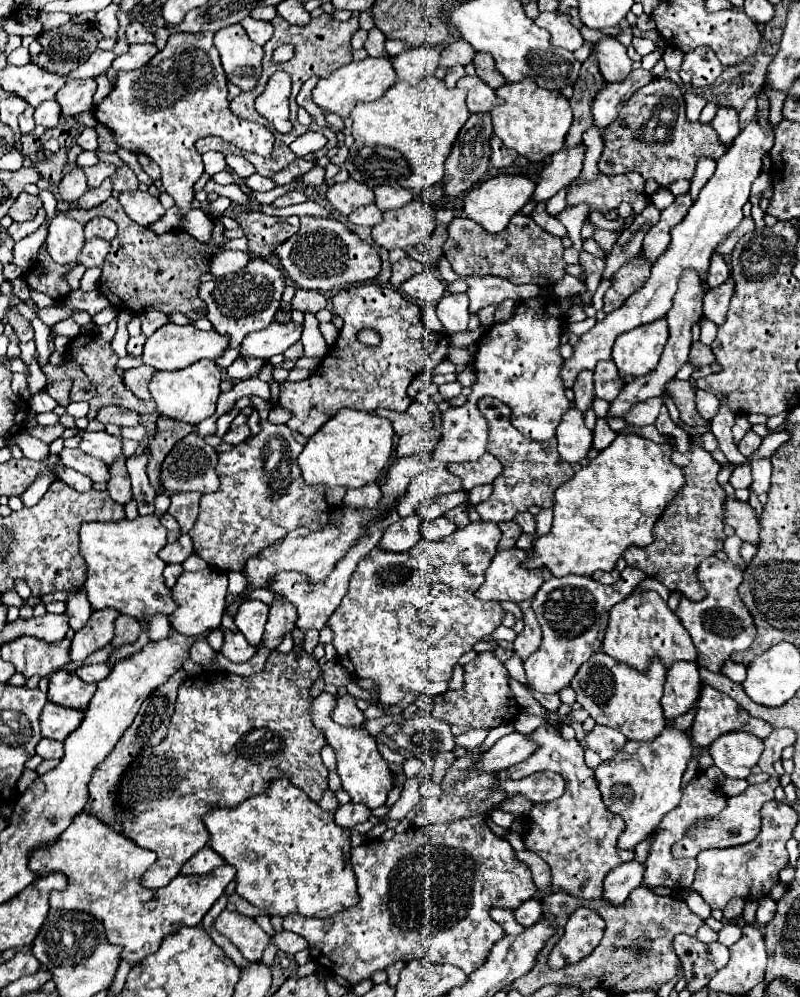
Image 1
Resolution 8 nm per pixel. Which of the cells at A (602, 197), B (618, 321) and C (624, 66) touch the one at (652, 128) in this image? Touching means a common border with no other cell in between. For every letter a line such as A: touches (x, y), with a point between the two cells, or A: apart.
A: touches (625, 172)
B: touches (723, 154)
C: apart

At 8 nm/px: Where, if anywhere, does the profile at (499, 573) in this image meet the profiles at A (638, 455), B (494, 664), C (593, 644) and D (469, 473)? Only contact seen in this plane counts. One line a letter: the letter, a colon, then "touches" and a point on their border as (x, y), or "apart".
A: touches (533, 568)
B: apart
C: touches (537, 590)
D: apart

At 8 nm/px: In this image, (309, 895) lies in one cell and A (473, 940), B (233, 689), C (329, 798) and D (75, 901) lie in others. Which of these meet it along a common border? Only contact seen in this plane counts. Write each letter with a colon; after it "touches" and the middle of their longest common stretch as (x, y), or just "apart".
A: touches (341, 910)
B: touches (252, 796)
C: touches (324, 808)
D: touches (234, 868)

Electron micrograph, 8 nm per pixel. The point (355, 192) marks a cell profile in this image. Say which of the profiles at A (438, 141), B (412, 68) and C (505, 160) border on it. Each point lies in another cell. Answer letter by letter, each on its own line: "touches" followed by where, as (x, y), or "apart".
A: touches (361, 182)
B: apart
C: apart

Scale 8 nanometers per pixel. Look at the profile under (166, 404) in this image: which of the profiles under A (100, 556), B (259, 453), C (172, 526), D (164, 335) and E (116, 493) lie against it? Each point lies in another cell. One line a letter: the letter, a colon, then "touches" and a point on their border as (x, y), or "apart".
A: apart
B: apart
C: apart
D: touches (187, 366)
E: apart

